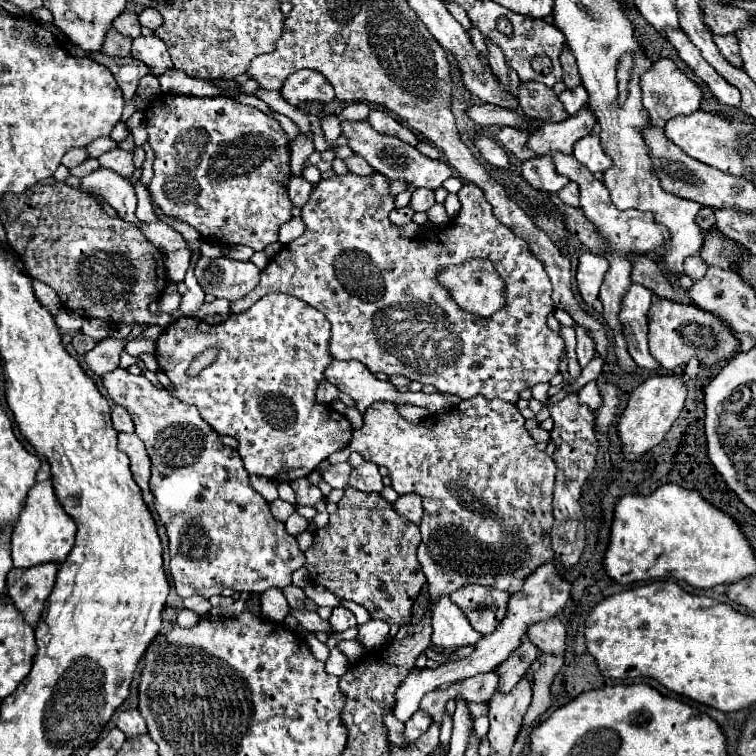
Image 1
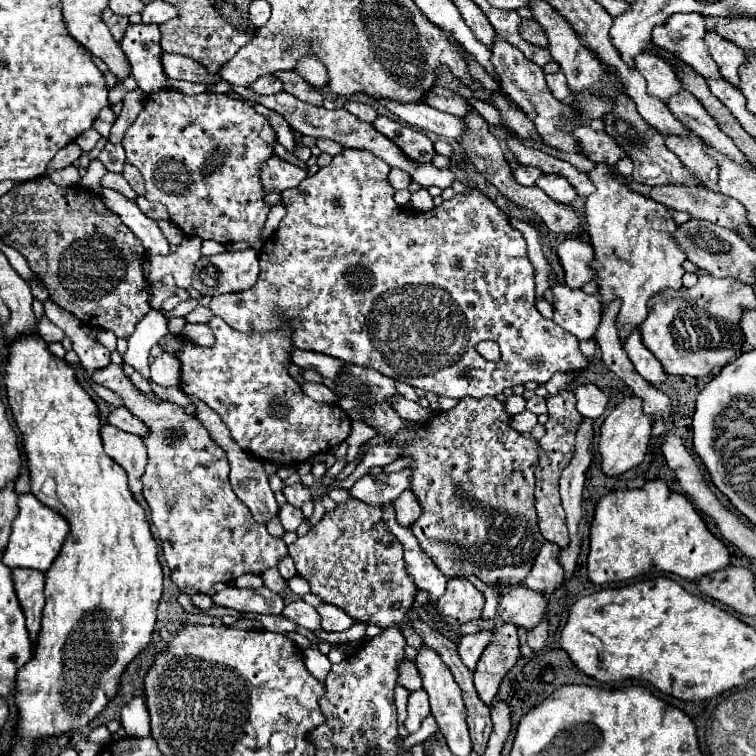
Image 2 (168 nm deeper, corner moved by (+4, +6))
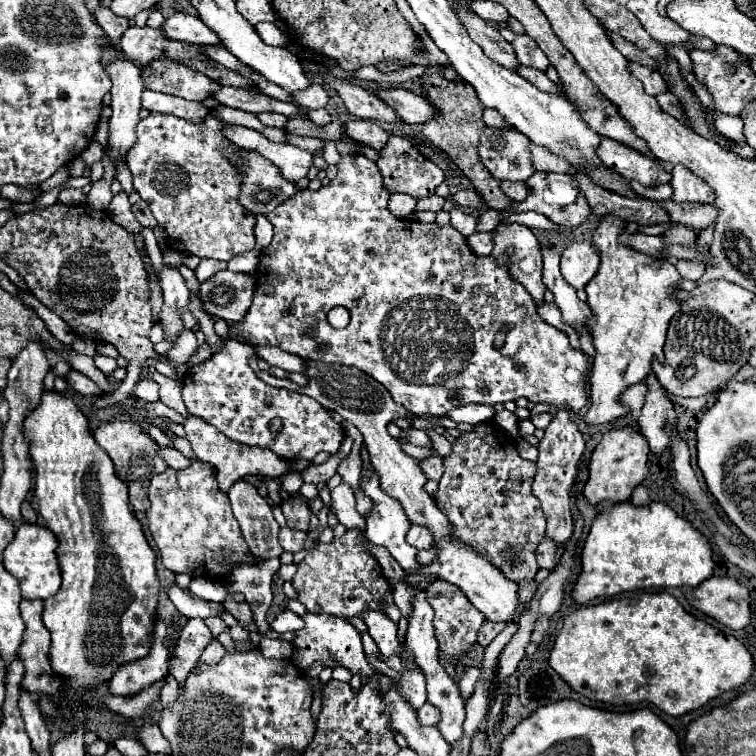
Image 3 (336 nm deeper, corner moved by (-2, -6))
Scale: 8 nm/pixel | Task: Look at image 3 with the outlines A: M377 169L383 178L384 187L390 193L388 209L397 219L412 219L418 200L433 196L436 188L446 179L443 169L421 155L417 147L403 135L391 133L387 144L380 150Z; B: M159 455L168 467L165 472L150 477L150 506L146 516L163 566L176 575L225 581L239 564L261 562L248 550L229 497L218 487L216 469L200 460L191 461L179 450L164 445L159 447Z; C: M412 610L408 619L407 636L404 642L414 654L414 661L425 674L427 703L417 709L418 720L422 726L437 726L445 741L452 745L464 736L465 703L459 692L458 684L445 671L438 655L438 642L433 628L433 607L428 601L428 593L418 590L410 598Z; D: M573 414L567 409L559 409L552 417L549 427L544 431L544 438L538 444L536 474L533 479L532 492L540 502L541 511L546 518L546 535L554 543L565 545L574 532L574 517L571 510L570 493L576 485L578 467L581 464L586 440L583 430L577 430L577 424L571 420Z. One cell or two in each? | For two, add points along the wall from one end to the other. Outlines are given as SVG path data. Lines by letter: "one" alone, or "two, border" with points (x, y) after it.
A: two, border (390, 195), (399, 192), (411, 195), (417, 200)
B: two, border (191, 461), (183, 469), (168, 467)
C: two, border (427, 702), (440, 713), (437, 725)
D: one

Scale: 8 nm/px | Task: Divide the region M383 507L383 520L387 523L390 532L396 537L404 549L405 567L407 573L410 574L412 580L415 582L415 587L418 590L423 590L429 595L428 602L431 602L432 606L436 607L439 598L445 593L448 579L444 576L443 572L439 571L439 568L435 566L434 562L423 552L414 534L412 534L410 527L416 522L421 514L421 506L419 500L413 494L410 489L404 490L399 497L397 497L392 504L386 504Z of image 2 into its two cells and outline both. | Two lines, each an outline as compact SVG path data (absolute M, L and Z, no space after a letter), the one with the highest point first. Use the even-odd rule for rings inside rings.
M410 489L404 490L392 504L398 524L410 528L421 514L419 500Z
M389 504L383 507L383 520L387 523L390 532L396 537L404 549L405 567L415 582L418 590L423 590L429 595L428 602L436 607L439 598L445 593L448 579L443 572L435 566L434 562L423 552L410 528L398 524L395 511Z

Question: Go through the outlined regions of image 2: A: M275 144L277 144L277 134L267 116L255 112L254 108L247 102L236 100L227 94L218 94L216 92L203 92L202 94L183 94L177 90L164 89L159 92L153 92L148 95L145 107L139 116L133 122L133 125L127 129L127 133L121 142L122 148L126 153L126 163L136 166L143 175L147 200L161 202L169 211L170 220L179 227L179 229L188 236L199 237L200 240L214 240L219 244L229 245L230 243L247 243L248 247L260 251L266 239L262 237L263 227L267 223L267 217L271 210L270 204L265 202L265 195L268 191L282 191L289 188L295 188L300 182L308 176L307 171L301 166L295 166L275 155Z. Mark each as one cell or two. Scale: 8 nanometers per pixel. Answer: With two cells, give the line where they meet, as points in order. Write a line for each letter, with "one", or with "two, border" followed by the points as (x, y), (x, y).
A: two, border (274, 155), (269, 157), (259, 169), (259, 178), (265, 193)

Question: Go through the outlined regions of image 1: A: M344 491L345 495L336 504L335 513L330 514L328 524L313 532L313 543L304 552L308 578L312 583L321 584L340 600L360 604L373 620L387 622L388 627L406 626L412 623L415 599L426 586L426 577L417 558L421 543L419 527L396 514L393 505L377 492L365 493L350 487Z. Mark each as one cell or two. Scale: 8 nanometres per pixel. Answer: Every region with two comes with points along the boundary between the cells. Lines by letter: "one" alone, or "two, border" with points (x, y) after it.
A: one

